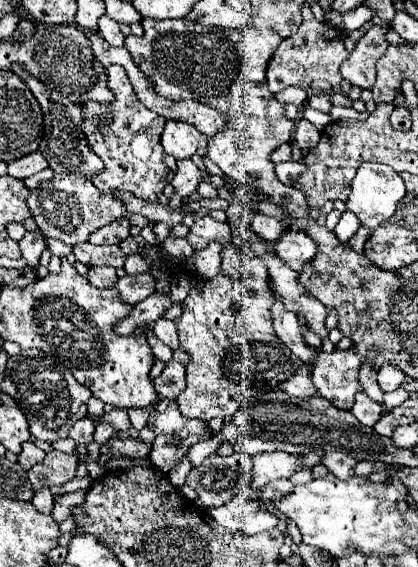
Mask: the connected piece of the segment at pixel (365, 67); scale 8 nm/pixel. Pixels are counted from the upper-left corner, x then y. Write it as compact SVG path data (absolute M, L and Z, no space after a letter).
M374 25L354 47L350 57L340 65L340 73L346 81L360 89L372 89L376 77L376 61L388 49L388 29Z

